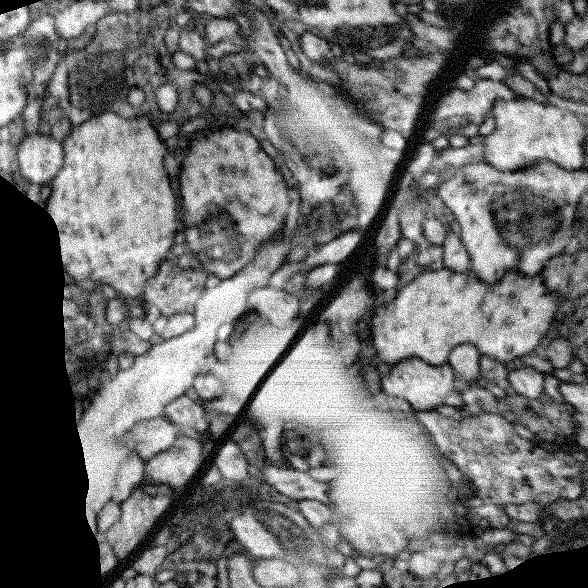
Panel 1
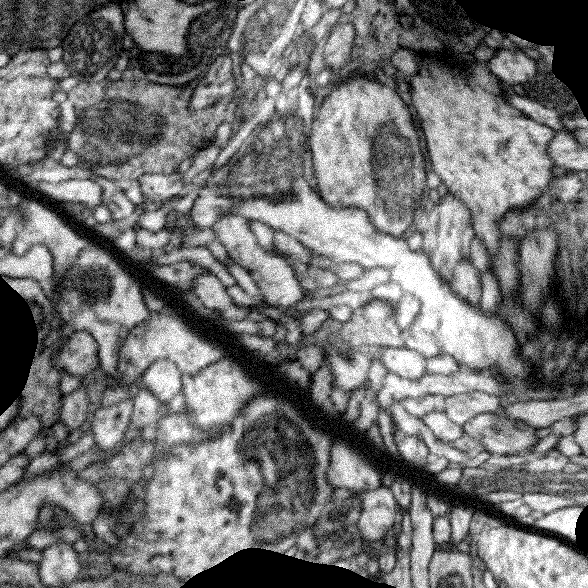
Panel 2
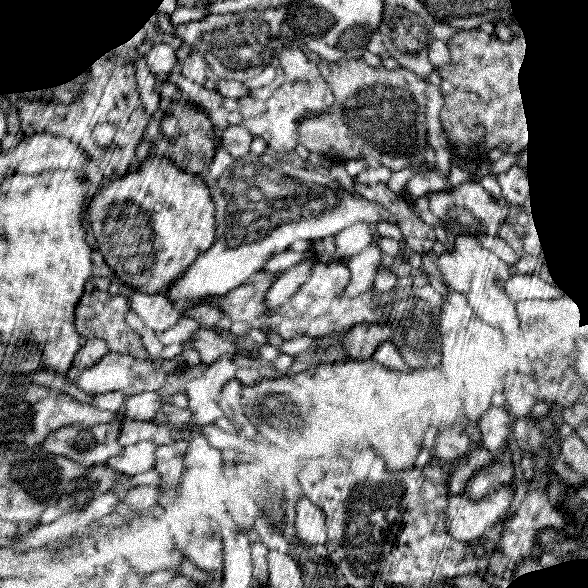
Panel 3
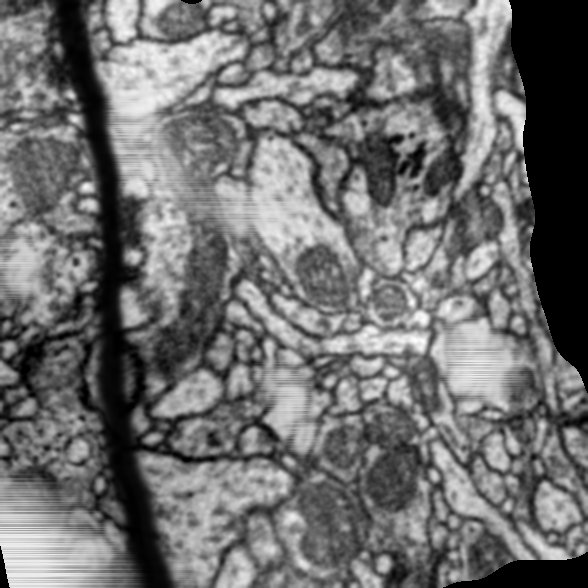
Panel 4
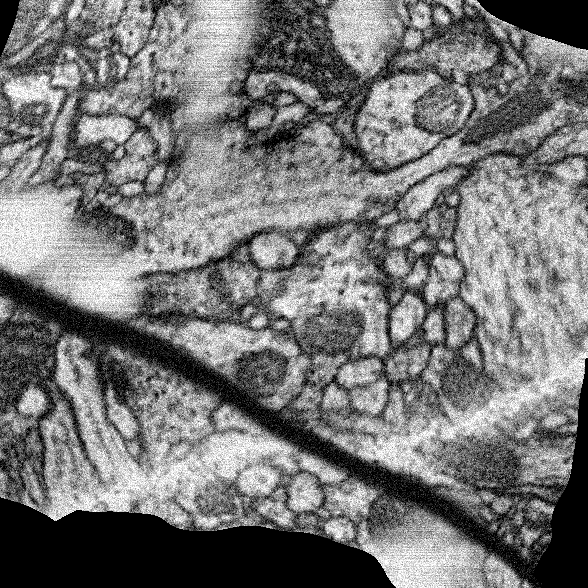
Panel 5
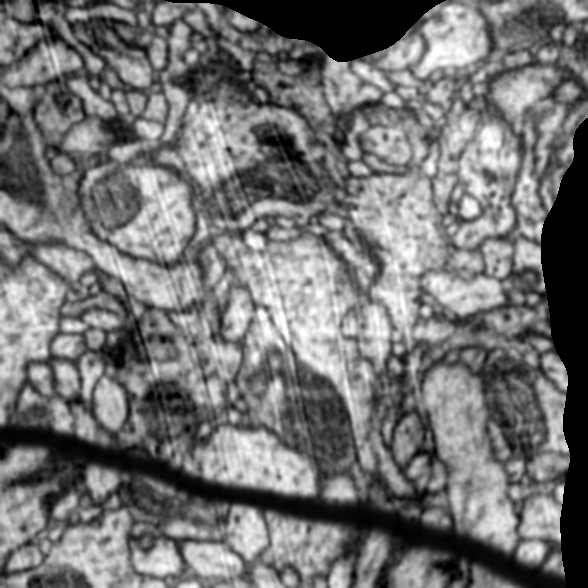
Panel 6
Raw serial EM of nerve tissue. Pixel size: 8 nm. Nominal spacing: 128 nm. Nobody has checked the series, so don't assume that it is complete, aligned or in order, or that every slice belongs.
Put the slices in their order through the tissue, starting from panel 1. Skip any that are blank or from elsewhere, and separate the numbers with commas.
1, 2, 3, 4, 5, 6

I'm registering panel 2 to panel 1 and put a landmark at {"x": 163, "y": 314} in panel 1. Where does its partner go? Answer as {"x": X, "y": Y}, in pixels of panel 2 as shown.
{"x": 469, "y": 247}

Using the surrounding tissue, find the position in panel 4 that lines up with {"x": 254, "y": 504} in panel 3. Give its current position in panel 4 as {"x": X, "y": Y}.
{"x": 431, "y": 305}

